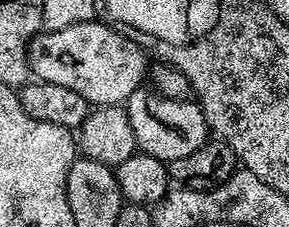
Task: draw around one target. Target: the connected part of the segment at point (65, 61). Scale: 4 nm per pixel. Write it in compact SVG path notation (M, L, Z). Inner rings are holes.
M97 23L76 24L54 32L38 32L29 44L29 66L37 80L67 86L67 90L75 90L75 94L82 96L90 106L124 105L130 94L142 87L145 52L132 40L132 35Z

